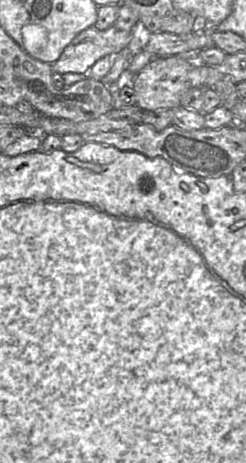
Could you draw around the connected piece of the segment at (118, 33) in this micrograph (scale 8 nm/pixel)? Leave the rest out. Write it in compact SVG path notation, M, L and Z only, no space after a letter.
M114 25L106 30L95 26L78 34L64 49L60 58L52 64L53 72L89 73L92 66L107 55L115 55L126 48L132 40L132 31L122 31Z

